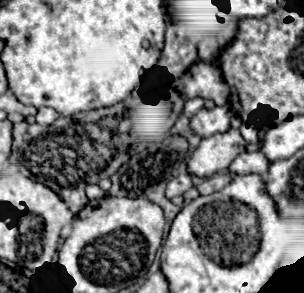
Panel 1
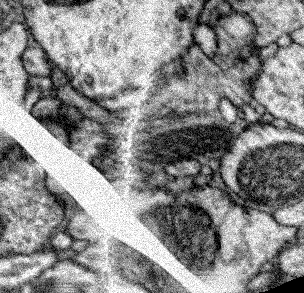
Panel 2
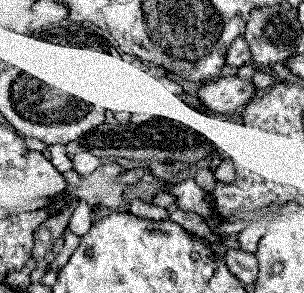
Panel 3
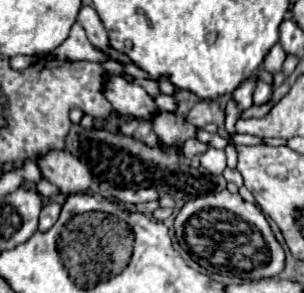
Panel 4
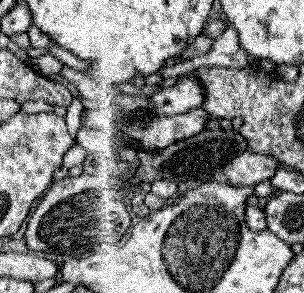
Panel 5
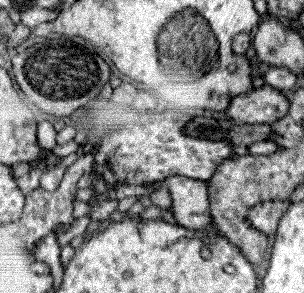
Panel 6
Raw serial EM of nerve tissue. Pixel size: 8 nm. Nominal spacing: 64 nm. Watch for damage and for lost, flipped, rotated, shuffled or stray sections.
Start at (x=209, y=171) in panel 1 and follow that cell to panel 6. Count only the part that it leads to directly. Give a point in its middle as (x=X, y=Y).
(x=264, y=106)

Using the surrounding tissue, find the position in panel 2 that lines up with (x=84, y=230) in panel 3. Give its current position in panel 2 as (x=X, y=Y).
(x=195, y=36)

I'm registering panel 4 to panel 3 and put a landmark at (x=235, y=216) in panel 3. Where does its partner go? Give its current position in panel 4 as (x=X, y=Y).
(x=80, y=68)

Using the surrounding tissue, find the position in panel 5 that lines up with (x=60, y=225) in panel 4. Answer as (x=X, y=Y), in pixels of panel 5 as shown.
(x=238, y=223)

